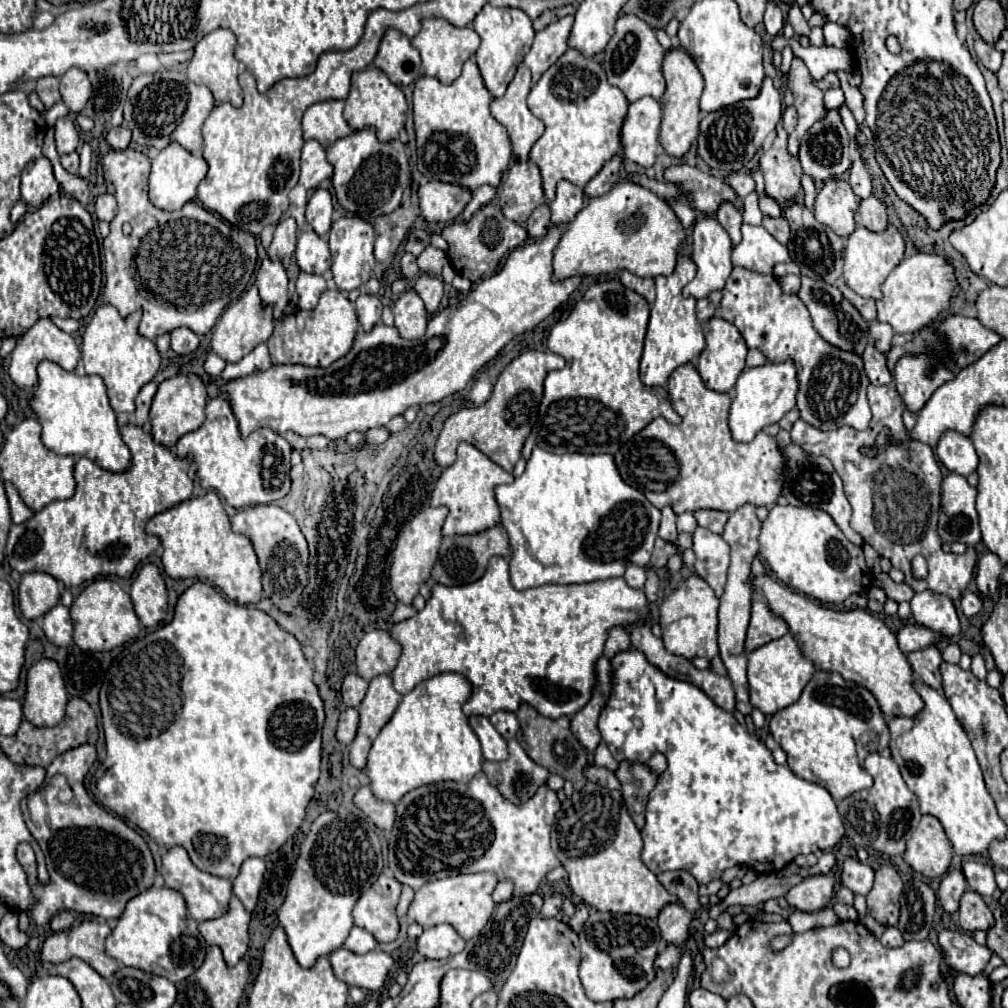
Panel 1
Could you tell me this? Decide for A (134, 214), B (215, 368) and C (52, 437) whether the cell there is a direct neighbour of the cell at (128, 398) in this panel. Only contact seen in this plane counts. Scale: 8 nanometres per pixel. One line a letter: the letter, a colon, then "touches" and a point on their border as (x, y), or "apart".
A: touches (127, 315)
B: apart
C: touches (105, 388)

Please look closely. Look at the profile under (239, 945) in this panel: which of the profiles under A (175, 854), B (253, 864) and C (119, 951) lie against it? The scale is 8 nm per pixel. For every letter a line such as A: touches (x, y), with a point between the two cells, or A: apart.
A: touches (219, 915)
B: touches (241, 902)
C: touches (201, 934)

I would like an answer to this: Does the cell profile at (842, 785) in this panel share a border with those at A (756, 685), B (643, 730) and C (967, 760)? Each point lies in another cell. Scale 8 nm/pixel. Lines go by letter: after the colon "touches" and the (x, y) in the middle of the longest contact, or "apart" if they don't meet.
A: touches (799, 697)
B: touches (812, 781)
C: touches (888, 731)

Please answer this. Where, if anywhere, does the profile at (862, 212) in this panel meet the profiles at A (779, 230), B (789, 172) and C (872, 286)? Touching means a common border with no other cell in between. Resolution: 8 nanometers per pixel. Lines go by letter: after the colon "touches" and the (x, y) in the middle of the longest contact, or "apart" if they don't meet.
A: apart
B: apart
C: touches (872, 229)

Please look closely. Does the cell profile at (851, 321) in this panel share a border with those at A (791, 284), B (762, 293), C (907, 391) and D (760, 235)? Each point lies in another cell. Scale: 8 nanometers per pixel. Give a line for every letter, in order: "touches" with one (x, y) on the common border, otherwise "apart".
A: touches (797, 276)
B: touches (819, 333)
C: apart
D: touches (779, 263)

